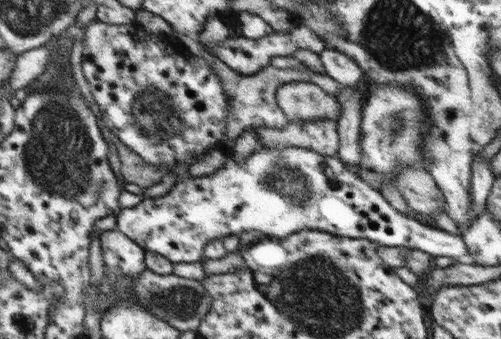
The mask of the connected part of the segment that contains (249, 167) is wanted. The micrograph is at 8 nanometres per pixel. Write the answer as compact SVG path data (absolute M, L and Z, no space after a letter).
M261 146L242 161L237 161L229 154L225 165L218 171L178 180L164 196L143 198L137 206L121 208L116 221L118 229L136 245L148 252L159 253L173 264L201 261L204 258L204 246L212 239L222 241L226 236L240 236L243 231L252 229L260 231L259 239L268 237L278 240L294 232L317 229L340 237L368 239L378 246L420 249L435 258L452 257L456 262L471 263L471 253L463 236L424 225L400 213L377 189L358 177L337 156L324 156L298 146L283 146L281 149Z

